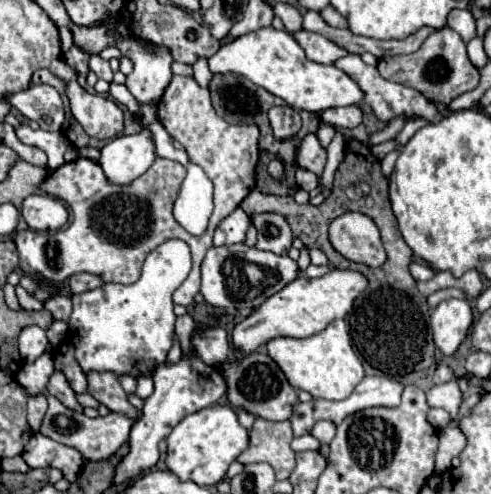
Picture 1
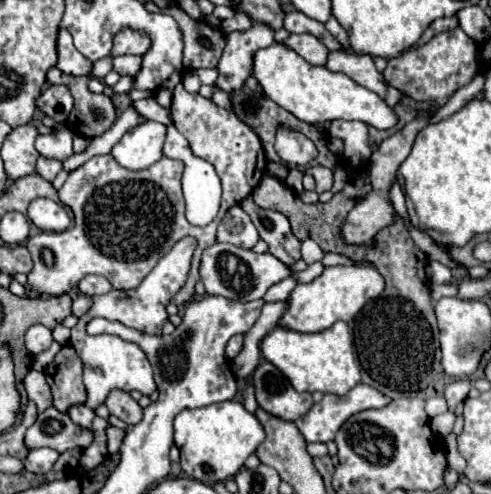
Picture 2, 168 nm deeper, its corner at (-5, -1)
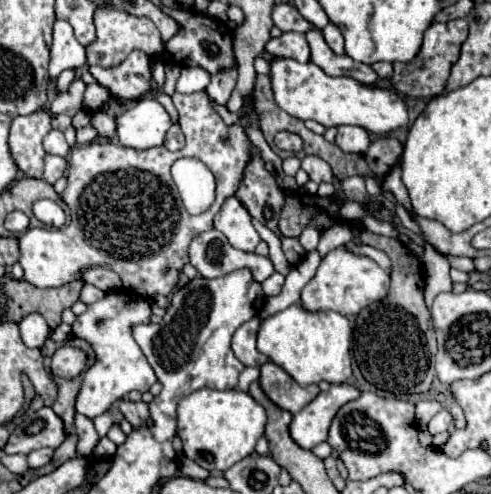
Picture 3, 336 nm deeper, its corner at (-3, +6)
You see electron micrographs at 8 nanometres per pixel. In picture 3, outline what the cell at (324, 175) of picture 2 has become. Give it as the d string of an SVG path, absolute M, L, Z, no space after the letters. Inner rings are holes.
M304 156L302 158L302 168L308 172L310 180L320 184L320 182L334 182L334 174L330 164L326 164L322 158L318 156Z

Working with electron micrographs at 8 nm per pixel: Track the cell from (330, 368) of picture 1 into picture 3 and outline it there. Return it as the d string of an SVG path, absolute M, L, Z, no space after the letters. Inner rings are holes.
M300 304L270 316L258 330L258 350L268 356L274 364L284 368L300 386L318 384L326 380L330 384L342 384L352 376L352 326L346 316L338 312L312 314Z

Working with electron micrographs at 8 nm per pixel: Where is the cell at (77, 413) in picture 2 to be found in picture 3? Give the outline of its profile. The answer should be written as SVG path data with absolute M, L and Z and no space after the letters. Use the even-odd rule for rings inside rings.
M76 414L76 430L78 430L78 454L80 456L90 456L92 450L98 444L98 434L94 430L94 424L88 416Z

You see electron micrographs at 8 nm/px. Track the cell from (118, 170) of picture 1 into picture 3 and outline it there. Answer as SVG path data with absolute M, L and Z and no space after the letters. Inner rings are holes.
M144 96L132 110L116 118L116 134L120 144L126 148L150 150L164 144L170 124L164 106L150 96Z

